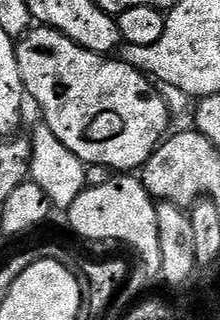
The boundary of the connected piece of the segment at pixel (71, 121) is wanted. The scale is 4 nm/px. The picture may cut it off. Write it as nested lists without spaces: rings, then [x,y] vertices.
[[[43,26],[33,27],[25,36],[19,37],[16,57],[27,95],[31,99],[33,96],[37,106],[44,111],[43,123],[54,130],[58,142],[62,142],[66,150],[74,150],[86,166],[106,166],[116,174],[135,173],[143,169],[160,141],[169,135],[168,106],[160,96],[157,85],[139,67],[131,68],[120,60],[112,60],[116,58],[86,50],[58,30]]]

